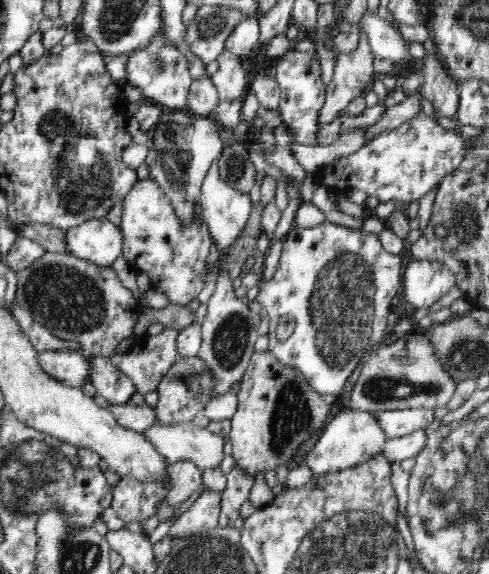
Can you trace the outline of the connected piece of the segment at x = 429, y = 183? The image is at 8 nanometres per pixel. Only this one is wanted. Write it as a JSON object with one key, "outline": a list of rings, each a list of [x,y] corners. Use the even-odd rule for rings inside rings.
{"outline":[[[421,112],[400,127],[381,133],[349,157],[339,157],[332,163],[318,168],[314,179],[319,186],[325,185],[332,197],[352,187],[365,191],[369,197],[377,197],[380,203],[397,201],[406,207],[412,201],[427,195],[433,187],[450,174],[465,155],[465,142],[458,131],[447,123],[436,123],[429,115]]]}

